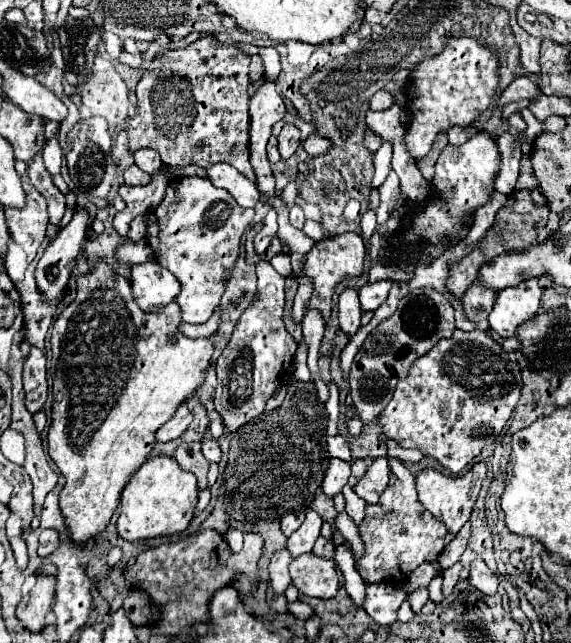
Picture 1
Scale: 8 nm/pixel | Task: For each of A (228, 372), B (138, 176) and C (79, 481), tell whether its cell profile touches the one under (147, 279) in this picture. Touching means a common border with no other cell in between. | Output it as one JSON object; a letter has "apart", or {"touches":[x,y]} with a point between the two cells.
{"A":"apart","B":"apart","C":{"touches":[138,304]}}

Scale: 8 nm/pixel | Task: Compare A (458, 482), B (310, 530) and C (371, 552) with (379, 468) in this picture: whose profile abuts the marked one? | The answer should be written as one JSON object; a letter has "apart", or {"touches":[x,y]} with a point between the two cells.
{"A":"apart","B":"apart","C":{"touches":[378,496]}}

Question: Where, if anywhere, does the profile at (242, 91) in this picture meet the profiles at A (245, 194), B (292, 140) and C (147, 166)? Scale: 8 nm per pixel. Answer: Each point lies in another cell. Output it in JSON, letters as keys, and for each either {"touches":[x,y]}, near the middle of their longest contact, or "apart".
{"A":{"touches":[232,167]},"B":"apart","C":{"touches":[155,150]}}

